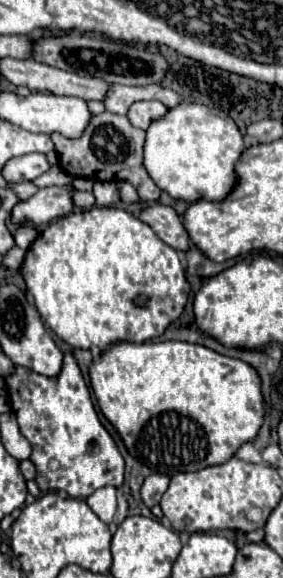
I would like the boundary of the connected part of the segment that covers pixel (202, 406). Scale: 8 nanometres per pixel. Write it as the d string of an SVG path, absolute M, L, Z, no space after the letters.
M121 341L121 343L115 343L109 349L105 349L105 353L89 365L89 381L91 381L91 387L95 391L97 403L99 403L101 411L103 411L105 419L117 429L117 433L123 439L127 451L139 463L147 465L153 473L161 473L161 475L169 475L169 477L173 477L175 473L181 473L181 471L199 471L203 467L225 463L227 459L231 459L235 455L239 445L251 441L257 435L257 431L259 431L259 427L263 423L263 415L265 415L265 411L263 411L263 395L261 395L261 381L259 381L257 371L251 365L247 365L241 359L219 355L217 351L213 351L209 347L183 343L183 341L147 341L147 343Z

